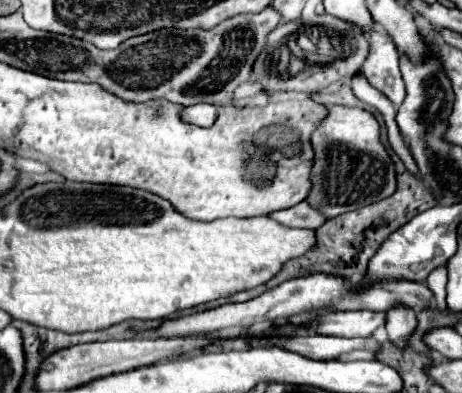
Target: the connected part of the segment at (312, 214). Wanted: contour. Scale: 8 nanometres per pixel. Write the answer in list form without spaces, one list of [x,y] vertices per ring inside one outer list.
[[[300,202],[298,206],[292,206],[288,210],[280,210],[276,214],[270,214],[270,218],[278,220],[280,224],[290,226],[290,228],[310,228],[310,230],[320,228],[328,220],[322,212],[308,206],[308,202]]]

